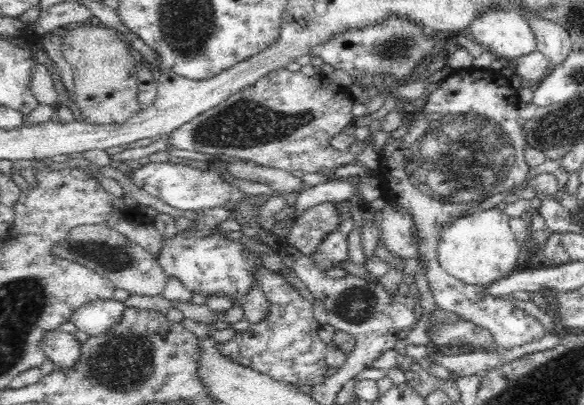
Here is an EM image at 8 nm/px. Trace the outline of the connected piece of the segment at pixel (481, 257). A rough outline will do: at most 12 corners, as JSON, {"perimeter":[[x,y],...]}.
{"perimeter":[[498,208],[443,227],[438,263],[488,286],[518,270],[523,248]]}

